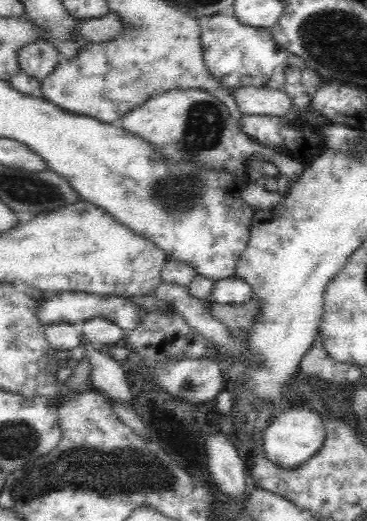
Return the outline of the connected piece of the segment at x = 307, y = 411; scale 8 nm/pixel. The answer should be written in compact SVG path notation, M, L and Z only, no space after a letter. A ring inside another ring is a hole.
M307 404L289 406L277 414L269 424L263 426L264 457L283 469L295 469L309 461L325 441L325 425L320 414Z

